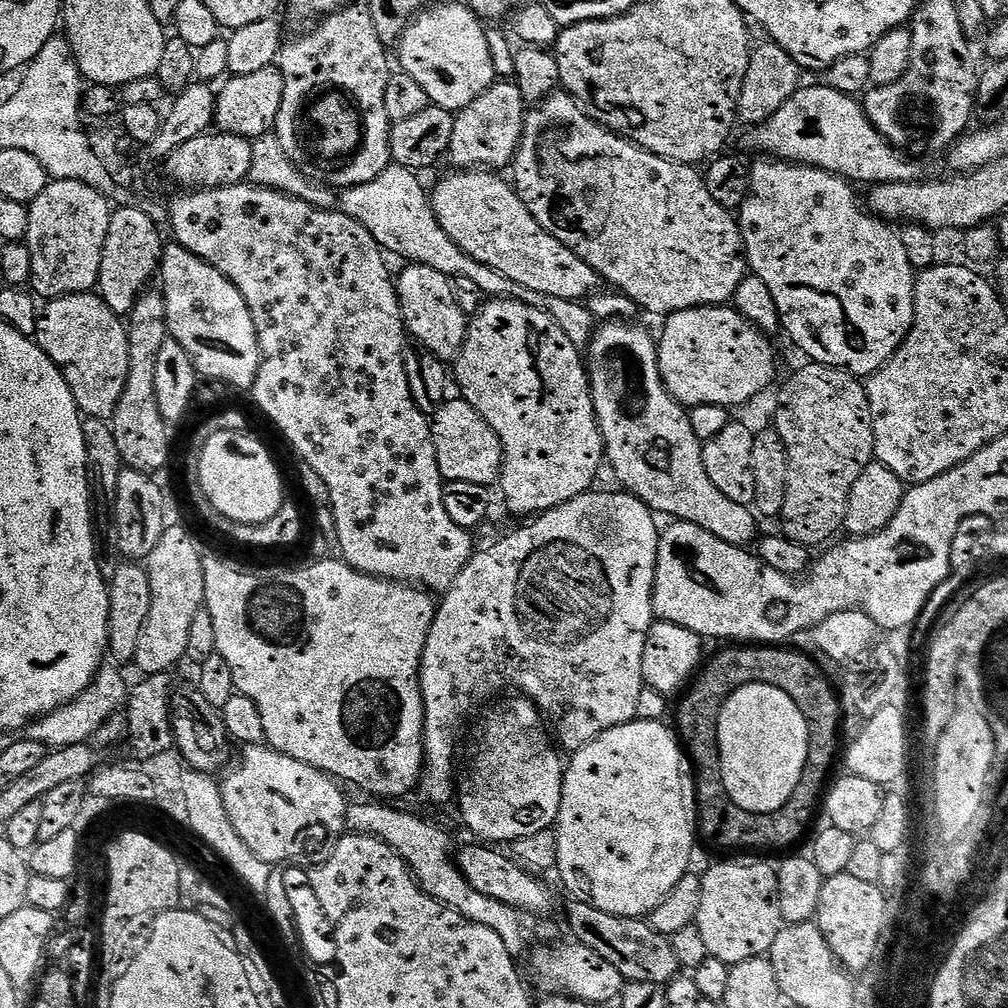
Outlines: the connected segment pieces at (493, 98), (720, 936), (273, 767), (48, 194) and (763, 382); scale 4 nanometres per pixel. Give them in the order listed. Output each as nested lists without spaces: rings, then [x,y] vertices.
[[[493,82],[470,106],[455,113],[454,134],[447,155],[460,170],[504,170],[516,159],[522,138],[526,101],[514,82]]]
[[[744,854],[741,860],[724,860],[721,864],[716,864],[708,873],[703,873],[700,876],[702,882],[702,902],[698,905],[698,914],[696,915],[695,924],[698,930],[702,930],[702,939],[706,941],[706,950],[709,958],[702,962],[702,965],[693,969],[692,977],[697,983],[698,990],[701,991],[706,998],[722,1002],[726,994],[727,983],[729,982],[729,966],[737,964],[738,962],[746,962],[746,958],[754,958],[755,956],[768,956],[774,946],[774,938],[778,938],[781,928],[785,927],[784,919],[782,918],[782,910],[778,902],[778,878],[776,877],[776,868],[773,865],[768,865],[764,860],[755,860],[755,855]]]
[[[264,742],[246,744],[239,750],[236,765],[234,760],[219,781],[222,802],[239,838],[262,862],[278,866],[345,835],[349,801],[344,800],[345,789],[327,772],[319,772]]]
[[[52,180],[38,194],[38,198],[27,205],[29,228],[26,243],[30,250],[30,262],[34,262],[30,288],[37,297],[45,301],[57,300],[59,296],[73,296],[79,292],[92,292],[100,282],[102,250],[106,234],[110,230],[110,218],[114,211],[109,197],[82,182],[74,180]]]
[[[701,306],[671,313],[663,321],[664,333],[658,336],[660,373],[666,390],[689,409],[703,404],[720,404],[731,409],[732,404],[744,404],[764,392],[776,376],[776,352],[767,335],[750,323],[732,306]]]

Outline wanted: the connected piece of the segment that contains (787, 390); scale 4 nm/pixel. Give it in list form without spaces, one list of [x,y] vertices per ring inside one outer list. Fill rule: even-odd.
[[[815,362],[805,363],[805,368],[800,368],[788,380],[788,385],[780,392],[780,409],[776,412],[776,421],[774,427],[776,433],[782,438],[786,446],[788,455],[788,481],[786,482],[786,502],[782,513],[784,520],[783,535],[788,536],[791,540],[797,540],[799,544],[813,546],[812,544],[827,545],[833,539],[832,535],[838,533],[844,527],[846,518],[846,506],[850,502],[850,490],[854,482],[858,482],[858,474],[866,470],[866,466],[873,463],[876,447],[874,446],[874,430],[872,429],[872,415],[870,414],[870,402],[868,401],[868,389],[857,377],[843,368],[831,368],[828,364],[817,364]]]

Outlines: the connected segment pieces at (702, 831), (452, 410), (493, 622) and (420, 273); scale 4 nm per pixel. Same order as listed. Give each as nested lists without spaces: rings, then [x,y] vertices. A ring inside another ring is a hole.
[[[724,646],[720,653],[712,661],[705,663],[699,669],[698,675],[691,681],[690,687],[679,697],[680,709],[676,712],[675,731],[690,757],[690,763],[694,769],[696,781],[696,810],[698,817],[698,832],[701,837],[713,840],[724,848],[744,848],[740,850],[756,850],[752,848],[788,848],[796,844],[804,836],[804,831],[812,824],[812,815],[821,803],[829,783],[828,771],[832,763],[837,763],[838,753],[842,743],[842,705],[841,697],[832,689],[830,681],[824,677],[824,672],[804,652],[795,652],[792,646]],[[747,684],[769,684],[794,698],[794,702],[804,711],[804,717],[808,723],[808,753],[806,754],[806,770],[802,770],[802,778],[795,788],[794,794],[778,811],[770,814],[754,814],[750,810],[742,810],[742,806],[735,804],[724,785],[722,778],[722,766],[720,765],[720,744],[718,738],[718,722],[720,712],[728,701],[728,696],[734,694],[742,686]]]
[[[462,398],[455,399],[445,399],[430,420],[440,475],[445,481],[495,485],[499,481],[500,467],[504,461],[504,451],[498,434],[490,430],[486,418],[482,418],[482,414],[478,414],[474,406],[470,406]]]
[[[589,490],[583,492],[578,498],[574,498],[570,502],[566,502],[562,506],[552,508],[549,512],[537,515],[535,519],[528,524],[525,528],[520,528],[517,532],[512,532],[509,536],[501,538],[497,544],[492,544],[489,548],[484,548],[475,553],[472,559],[469,560],[468,565],[460,571],[458,578],[454,578],[454,582],[449,586],[448,591],[443,593],[442,599],[439,601],[436,609],[436,617],[430,626],[430,634],[426,638],[426,646],[422,654],[422,662],[420,663],[420,693],[422,694],[422,702],[424,703],[424,770],[418,785],[419,791],[424,791],[424,796],[432,804],[444,804],[448,799],[453,799],[454,796],[454,780],[452,784],[452,763],[456,760],[456,739],[460,736],[460,731],[464,728],[464,723],[468,720],[468,715],[479,706],[483,700],[491,701],[493,698],[499,697],[500,691],[503,688],[516,688],[517,693],[523,694],[540,709],[545,721],[550,725],[551,731],[554,733],[555,739],[558,741],[561,749],[568,748],[569,753],[578,751],[582,746],[586,746],[594,738],[598,738],[598,734],[602,734],[606,730],[610,730],[614,726],[622,726],[629,724],[631,720],[637,719],[640,708],[640,695],[646,692],[646,685],[644,682],[644,675],[642,674],[642,650],[646,650],[646,638],[648,637],[649,630],[652,629],[654,623],[654,613],[652,610],[652,591],[654,590],[654,578],[656,577],[656,563],[658,562],[658,546],[660,545],[661,529],[656,528],[657,517],[654,515],[651,508],[647,504],[643,504],[631,492],[623,490],[615,490],[616,492],[596,492],[597,490]]]
[[[409,263],[405,268],[408,269],[398,276],[395,286],[407,335],[415,343],[426,345],[439,360],[455,361],[468,333],[469,317],[455,301],[453,281],[425,264]]]

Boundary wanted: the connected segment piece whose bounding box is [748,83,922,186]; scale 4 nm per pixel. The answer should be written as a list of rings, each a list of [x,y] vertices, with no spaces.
[[[823,83],[816,84],[813,88],[808,88],[808,86],[801,86],[794,95],[792,95],[786,102],[786,106],[782,106],[782,110],[778,110],[778,114],[774,114],[766,122],[755,125],[751,129],[752,132],[748,136],[748,144],[753,148],[754,151],[760,152],[756,154],[763,154],[768,158],[775,158],[780,162],[791,162],[793,164],[808,164],[812,168],[821,168],[827,172],[832,172],[836,176],[842,176],[847,178],[849,181],[857,182],[856,180],[861,180],[862,183],[868,184],[867,186],[875,186],[877,184],[893,184],[894,182],[906,182],[907,184],[912,180],[920,180],[922,173],[920,173],[920,168],[915,159],[909,153],[900,151],[896,148],[878,131],[876,127],[870,122],[870,118],[864,112],[863,103],[855,96],[847,96],[845,92],[839,92],[833,88],[825,86]]]

